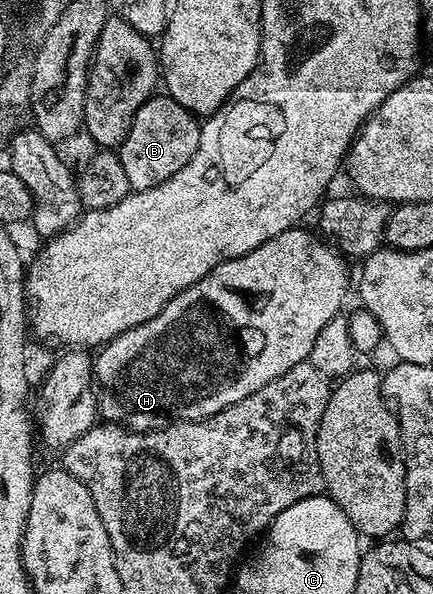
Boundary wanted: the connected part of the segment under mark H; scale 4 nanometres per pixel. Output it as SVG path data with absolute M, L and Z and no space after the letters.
M302 225L290 227L284 233L272 237L272 241L264 241L264 245L244 253L239 259L229 259L216 265L216 269L212 269L204 278L196 281L196 285L192 285L181 291L176 297L172 297L172 301L168 301L168 305L164 305L164 309L160 309L160 313L156 313L156 317L120 333L105 344L93 356L93 382L96 384L96 406L99 416L105 422L117 423L119 427L135 433L156 431L160 427L167 426L171 421L207 419L210 415L220 413L224 409L244 401L244 397L256 393L256 389L264 389L264 385L268 385L268 381L276 381L276 377L284 377L284 373L288 373L288 369L307 362L313 346L316 345L317 334L342 311L342 302L346 299L346 265L344 263L346 261L325 240L319 239L320 241L318 241L304 228L305 226Z

